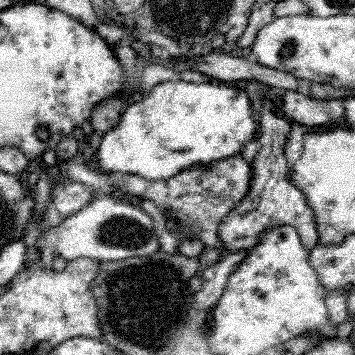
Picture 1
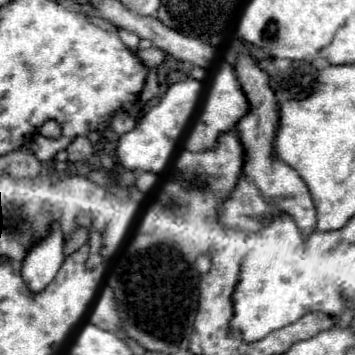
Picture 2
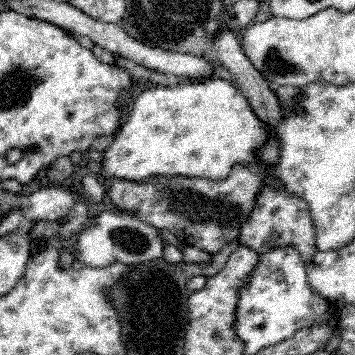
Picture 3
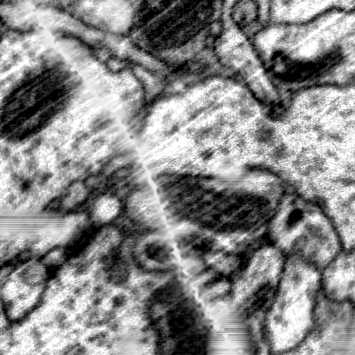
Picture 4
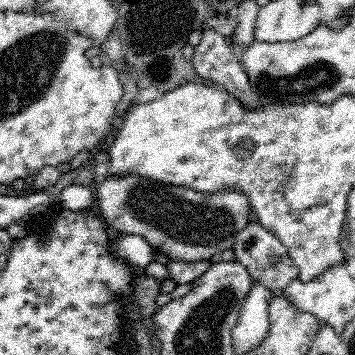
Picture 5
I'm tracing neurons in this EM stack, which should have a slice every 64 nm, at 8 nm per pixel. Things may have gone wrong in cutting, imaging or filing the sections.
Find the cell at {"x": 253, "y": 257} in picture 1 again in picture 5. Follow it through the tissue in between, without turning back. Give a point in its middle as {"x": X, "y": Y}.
{"x": 253, "y": 323}

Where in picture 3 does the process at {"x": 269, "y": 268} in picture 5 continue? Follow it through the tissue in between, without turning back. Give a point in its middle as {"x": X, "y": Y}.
{"x": 280, "y": 219}

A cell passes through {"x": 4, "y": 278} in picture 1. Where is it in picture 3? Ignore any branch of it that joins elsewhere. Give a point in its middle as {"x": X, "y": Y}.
{"x": 6, "y": 265}

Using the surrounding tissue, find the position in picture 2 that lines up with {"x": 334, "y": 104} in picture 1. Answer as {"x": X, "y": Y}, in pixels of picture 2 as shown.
{"x": 318, "y": 79}

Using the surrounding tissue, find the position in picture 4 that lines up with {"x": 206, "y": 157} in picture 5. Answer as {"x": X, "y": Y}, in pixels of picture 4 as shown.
{"x": 230, "y": 146}

